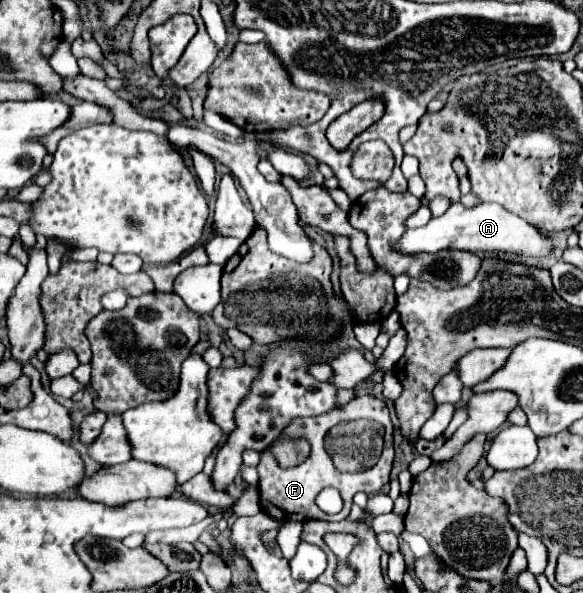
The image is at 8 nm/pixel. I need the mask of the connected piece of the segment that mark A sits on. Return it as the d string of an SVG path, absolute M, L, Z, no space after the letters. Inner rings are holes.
M461 201L449 203L449 209L441 215L431 219L425 227L407 229L399 243L393 249L413 255L413 253L437 253L441 249L461 249L461 251L493 251L493 253L521 253L531 257L545 257L551 251L551 243L539 235L539 229L529 225L525 219L515 217L507 209L495 203L479 203L475 207L465 207Z

